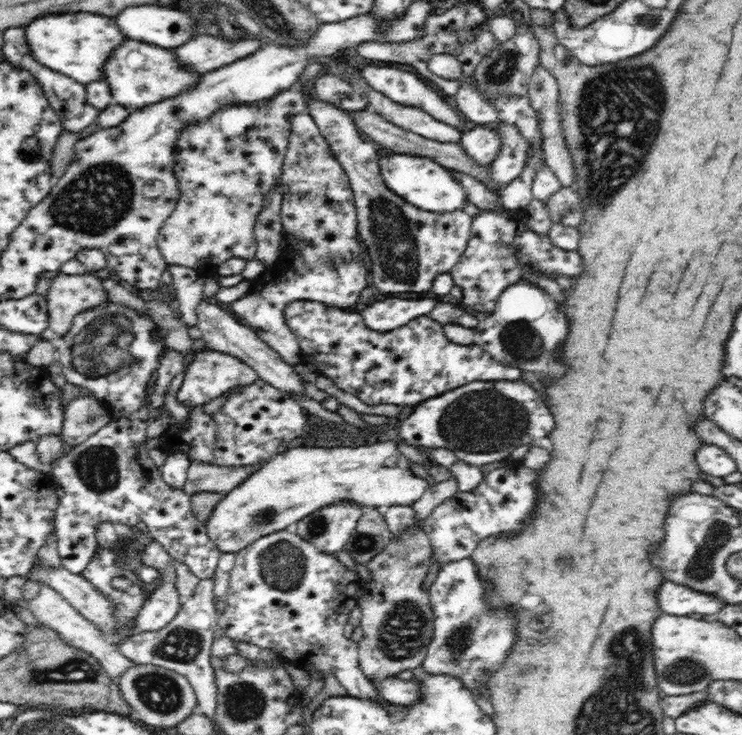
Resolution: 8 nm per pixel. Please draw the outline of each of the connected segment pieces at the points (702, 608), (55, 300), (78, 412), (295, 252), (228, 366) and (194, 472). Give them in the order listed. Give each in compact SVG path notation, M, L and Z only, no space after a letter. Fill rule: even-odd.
M664 582L660 590L656 592L658 604L664 612L670 614L716 614L720 608L724 608L724 602L716 600L714 596L698 594L686 586L678 586L674 582Z
M59 272L58 275L50 279L50 288L45 295L48 307L48 326L39 335L44 340L54 341L64 336L68 330L72 319L84 309L93 309L98 305L105 305L110 300L107 299L106 291L102 287L103 280L90 272L83 275L65 275Z
M78 396L64 407L64 424L60 437L66 447L80 446L100 428L112 422L109 410L97 399Z
M309 112L293 116L291 125L281 170L284 246L277 261L253 280L249 293L229 307L240 323L253 329L288 364L296 365L303 361L303 355L285 321L285 308L294 300L313 300L352 310L360 292L368 286L368 269L356 229L358 217L350 177Z
M203 349L194 355L193 361L188 365L182 385L176 392L176 398L186 409L190 410L206 405L210 400L222 396L230 388L252 384L258 378L258 373L251 366L235 356Z
M191 461L187 480L182 490L190 496L201 492L224 493L232 491L247 480L261 466L216 466Z

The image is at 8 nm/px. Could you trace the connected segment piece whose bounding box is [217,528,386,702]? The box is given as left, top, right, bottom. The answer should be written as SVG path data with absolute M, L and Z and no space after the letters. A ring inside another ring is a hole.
M293 528L272 532L236 553L235 565L230 572L227 606L218 614L217 626L224 628L226 636L234 642L244 641L272 649L284 662L304 668L308 673L314 670L323 676L334 675L354 698L385 702L359 667L357 643L344 636L348 615L359 604L365 592L364 584L355 570L344 567L336 556L318 552L308 541L300 539Z

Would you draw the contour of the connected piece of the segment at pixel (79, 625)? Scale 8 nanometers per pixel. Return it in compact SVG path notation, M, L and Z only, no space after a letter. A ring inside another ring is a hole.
M40 582L38 595L29 601L25 599L24 601L19 601L17 605L30 610L38 622L55 630L66 644L91 654L113 680L118 680L126 672L127 668L134 666L135 662L121 654L116 648L116 644L110 642L105 634L95 627L94 623L84 618L61 594L58 594L49 586Z

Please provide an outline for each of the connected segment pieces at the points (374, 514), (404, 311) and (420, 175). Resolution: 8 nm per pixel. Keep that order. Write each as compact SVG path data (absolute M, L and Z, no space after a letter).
M365 507L355 531L349 536L346 550L356 563L366 564L383 552L391 540L382 510Z
M390 298L390 300L371 302L360 313L370 330L390 332L416 317L427 316L438 303L440 303L438 298L436 298L436 302L428 300L428 298L424 298L424 300Z
M390 153L379 156L380 174L386 186L406 203L428 212L464 210L467 193L460 183L441 164L428 157Z

